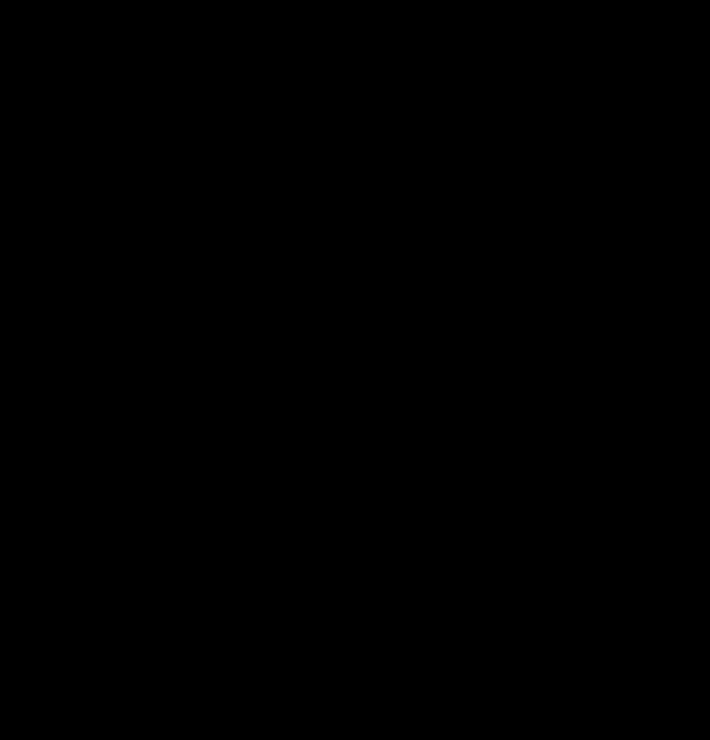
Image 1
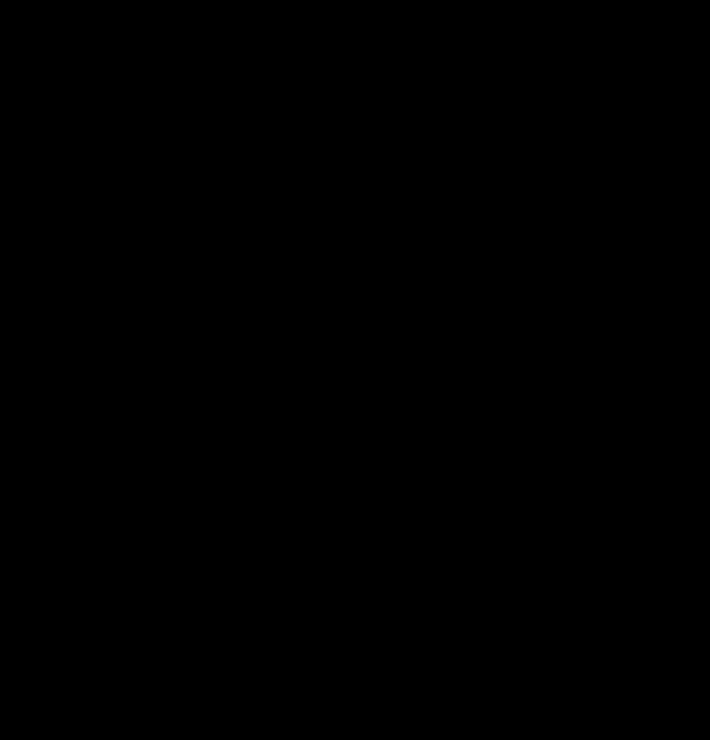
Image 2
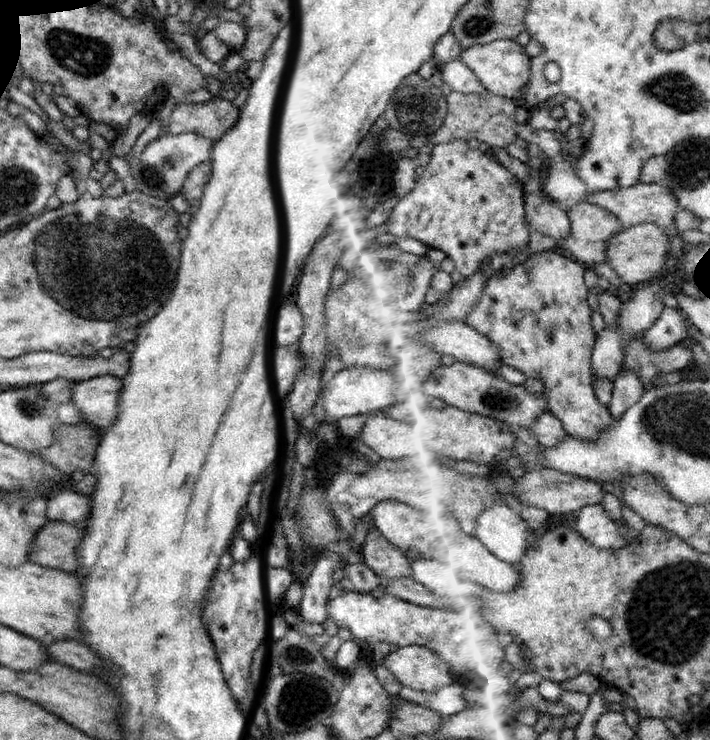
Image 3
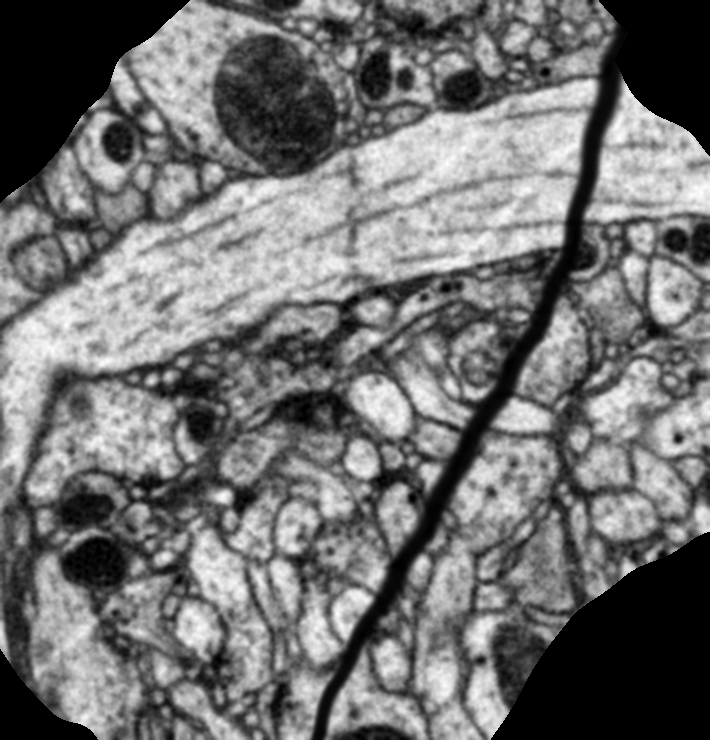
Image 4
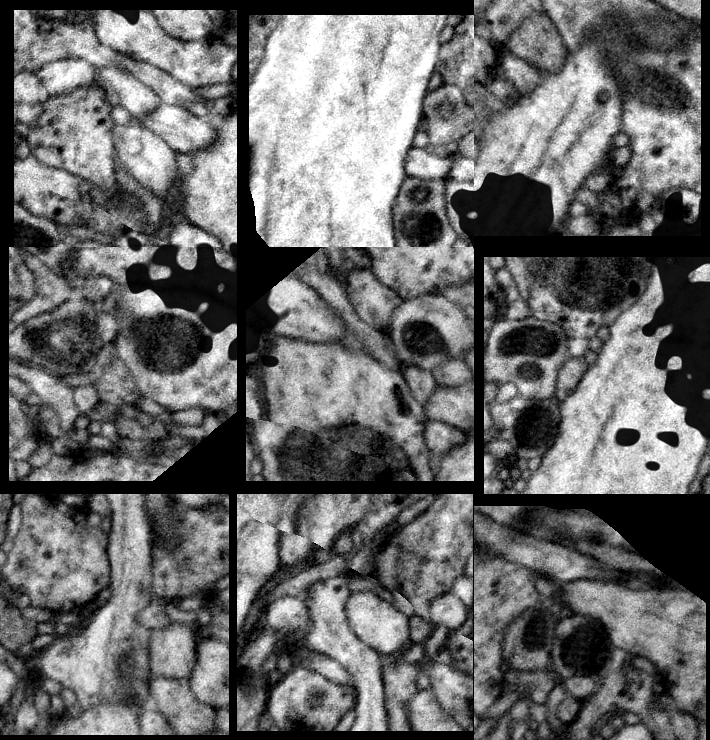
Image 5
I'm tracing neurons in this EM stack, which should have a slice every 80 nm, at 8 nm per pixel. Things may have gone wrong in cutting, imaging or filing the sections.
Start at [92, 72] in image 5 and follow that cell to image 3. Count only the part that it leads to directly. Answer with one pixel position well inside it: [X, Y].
[414, 533]

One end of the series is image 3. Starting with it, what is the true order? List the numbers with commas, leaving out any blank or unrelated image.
3, 4, 5

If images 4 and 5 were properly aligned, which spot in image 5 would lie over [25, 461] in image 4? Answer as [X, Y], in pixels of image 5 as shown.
[496, 561]

